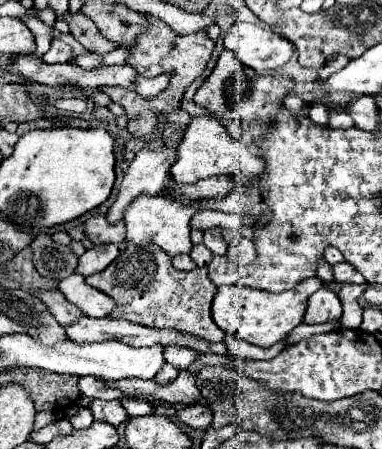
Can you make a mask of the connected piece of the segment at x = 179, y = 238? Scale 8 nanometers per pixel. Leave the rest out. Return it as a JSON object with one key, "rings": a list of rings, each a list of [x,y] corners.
{"rings":[[[233,190],[225,199],[203,199],[200,202],[192,202],[192,204],[180,204],[178,200],[174,200],[170,196],[162,196],[162,194],[158,194],[158,196],[140,194],[140,198],[136,198],[124,214],[126,240],[132,242],[132,244],[138,244],[138,246],[154,242],[170,256],[190,252],[190,248],[192,248],[192,242],[190,242],[190,220],[192,220],[192,216],[200,210],[206,210],[206,208],[225,213],[245,212],[246,216],[249,210],[247,195],[243,195],[243,199],[237,199],[238,194],[240,195],[236,190]]]}

